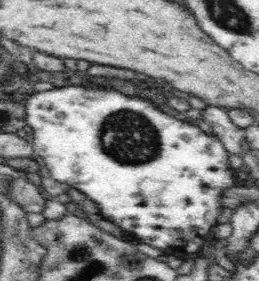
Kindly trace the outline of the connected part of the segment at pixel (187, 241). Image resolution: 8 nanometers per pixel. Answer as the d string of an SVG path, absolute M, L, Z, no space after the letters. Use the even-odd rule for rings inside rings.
M54 87L52 91L28 95L26 119L34 129L32 147L44 161L42 167L50 171L50 177L58 181L58 185L78 189L92 199L106 219L152 247L168 249L168 255L178 255L182 261L194 257L206 243L216 241L208 229L216 223L222 191L238 185L240 171L230 167L230 153L224 149L224 143L202 133L192 121L184 123L168 117L146 101L128 99L120 91L94 91L84 87Z

